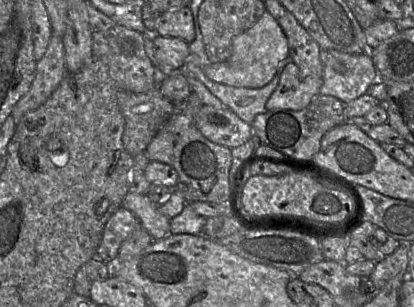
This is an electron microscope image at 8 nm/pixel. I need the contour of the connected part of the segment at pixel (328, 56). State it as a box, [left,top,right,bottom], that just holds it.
[320,50,379,104]

